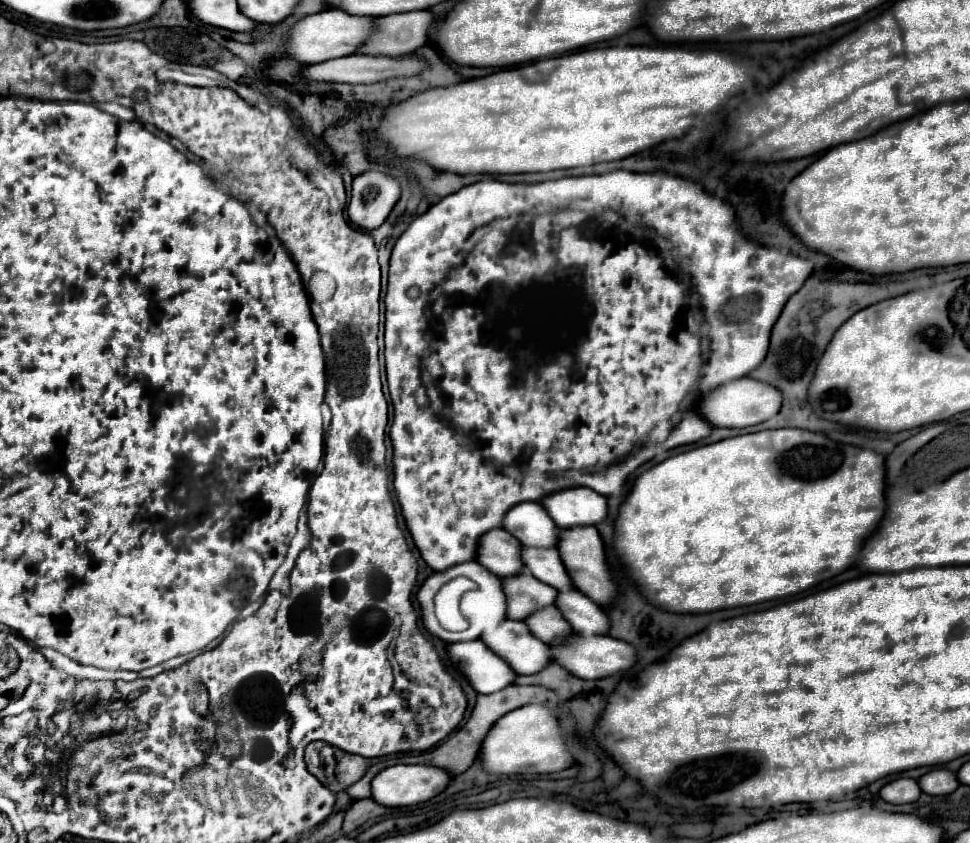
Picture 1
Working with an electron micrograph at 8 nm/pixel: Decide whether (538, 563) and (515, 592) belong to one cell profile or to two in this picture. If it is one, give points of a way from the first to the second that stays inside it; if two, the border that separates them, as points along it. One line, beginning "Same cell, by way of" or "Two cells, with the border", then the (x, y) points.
Two cells, with the border (525, 571), (532, 574), (534, 578), (540, 579), (540, 582), (548, 583), (559, 591)

